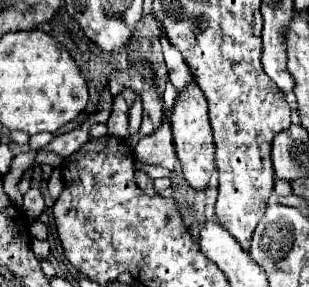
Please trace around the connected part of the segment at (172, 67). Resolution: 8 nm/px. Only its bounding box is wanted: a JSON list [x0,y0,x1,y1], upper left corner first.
[161,36,193,92]

